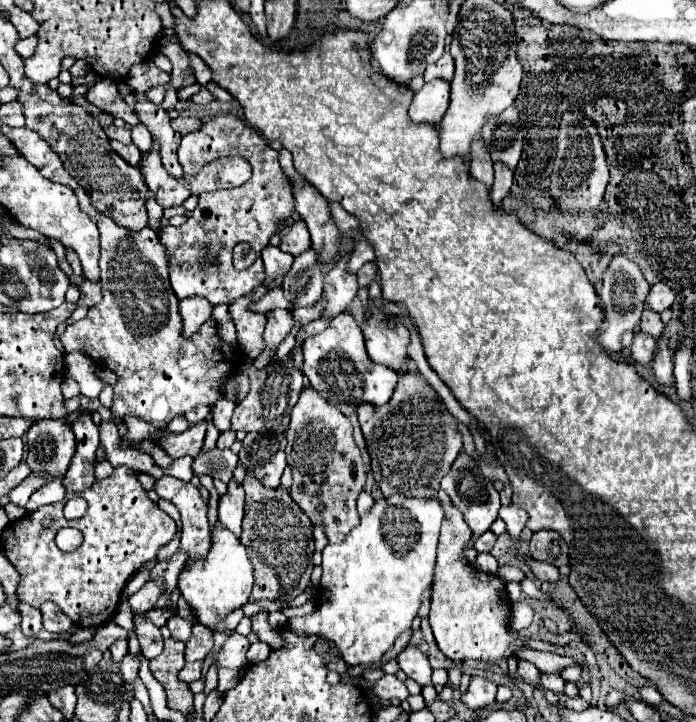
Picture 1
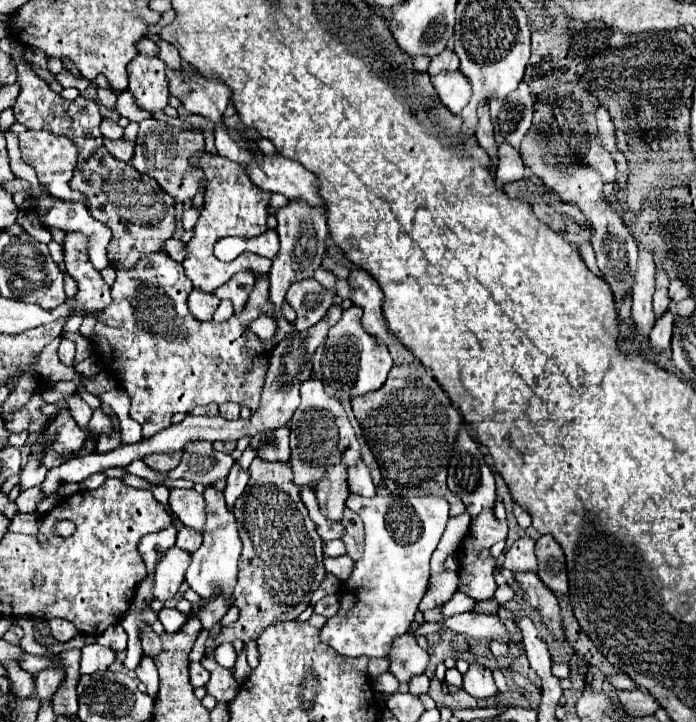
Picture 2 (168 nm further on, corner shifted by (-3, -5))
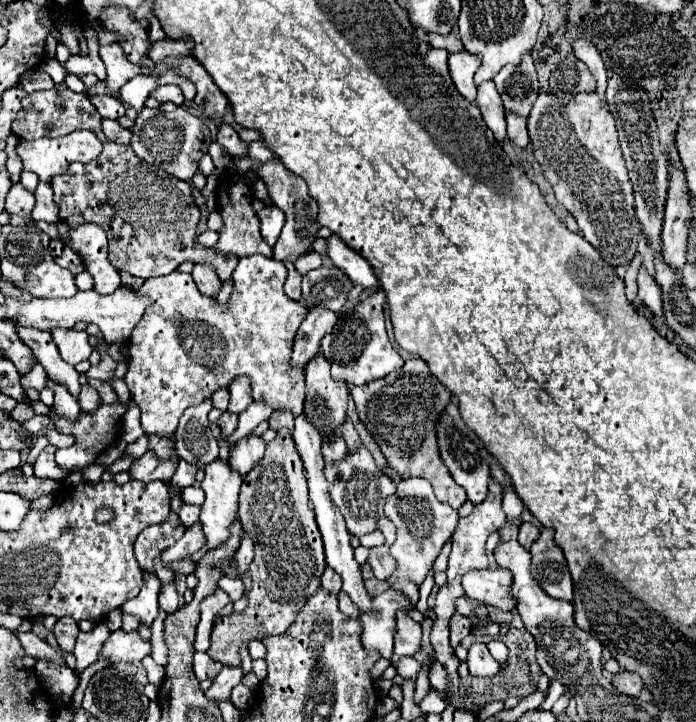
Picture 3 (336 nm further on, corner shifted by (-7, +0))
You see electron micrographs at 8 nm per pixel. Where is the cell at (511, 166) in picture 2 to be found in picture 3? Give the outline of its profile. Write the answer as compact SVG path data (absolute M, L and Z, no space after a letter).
M513 112L507 114L507 138L513 140L519 148L525 148L529 144L529 134L527 134L527 120L523 116L513 116Z

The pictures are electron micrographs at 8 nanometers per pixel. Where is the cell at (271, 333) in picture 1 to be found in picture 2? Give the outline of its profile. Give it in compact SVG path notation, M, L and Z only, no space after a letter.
M301 201L289 203L285 209L277 211L277 233L281 239L279 255L273 259L273 267L269 271L269 301L273 303L273 317L283 319L283 303L285 291L289 285L313 277L313 271L321 265L321 257L325 253L325 239L327 239L327 223L325 213L319 209L311 209Z

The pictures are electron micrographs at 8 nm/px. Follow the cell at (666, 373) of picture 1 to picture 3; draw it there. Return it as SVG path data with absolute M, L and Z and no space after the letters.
M641 266L639 274L637 274L637 286L639 286L639 298L653 310L655 316L663 316L663 308L661 308L661 290L655 284L653 276L647 274L647 270Z

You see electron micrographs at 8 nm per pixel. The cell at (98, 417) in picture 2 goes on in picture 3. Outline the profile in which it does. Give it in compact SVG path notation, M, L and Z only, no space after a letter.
M81 386L81 398L77 398L77 400L79 400L79 406L81 406L83 412L93 412L99 406L101 398L99 398L99 394L97 394L95 388Z

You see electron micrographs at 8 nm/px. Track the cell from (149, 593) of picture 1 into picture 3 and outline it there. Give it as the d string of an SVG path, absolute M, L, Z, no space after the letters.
M201 522L193 524L191 528L185 530L185 534L181 536L181 540L177 540L173 546L169 546L161 558L163 558L163 564L169 566L173 560L179 560L183 556L191 556L195 552L199 552L205 544L205 536L203 536L203 528L201 528Z

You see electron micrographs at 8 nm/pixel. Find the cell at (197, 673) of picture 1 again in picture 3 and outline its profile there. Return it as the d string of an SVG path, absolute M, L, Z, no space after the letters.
M195 652L193 670L199 680L207 680L207 678L213 680L221 672L221 668L223 668L223 664L217 664L215 660L211 660L207 652Z

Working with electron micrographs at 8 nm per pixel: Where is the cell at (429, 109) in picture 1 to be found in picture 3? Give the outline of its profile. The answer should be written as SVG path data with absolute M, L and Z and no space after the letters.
M457 52L457 54L449 54L449 72L451 78L457 86L457 90L467 98L467 100L475 100L477 94L477 86L473 82L473 74L479 68L479 56L473 56L471 52Z

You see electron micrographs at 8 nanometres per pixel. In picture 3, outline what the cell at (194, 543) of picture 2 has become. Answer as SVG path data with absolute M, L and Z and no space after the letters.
M181 504L181 508L179 508L179 518L181 518L181 522L185 524L185 528L189 528L191 524L195 524L197 520L199 520L199 506L195 506L195 504Z

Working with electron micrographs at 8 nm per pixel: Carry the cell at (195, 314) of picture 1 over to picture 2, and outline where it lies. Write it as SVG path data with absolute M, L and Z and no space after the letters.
M193 289L189 295L189 311L197 321L211 321L217 305L219 305L219 299L211 293Z

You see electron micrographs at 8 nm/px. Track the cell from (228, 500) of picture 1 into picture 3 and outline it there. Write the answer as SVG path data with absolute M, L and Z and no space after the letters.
M249 434L241 440L237 440L237 444L231 450L229 462L241 476L247 476L251 472L251 468L261 460L263 452L265 452L263 438L255 436L255 434Z

